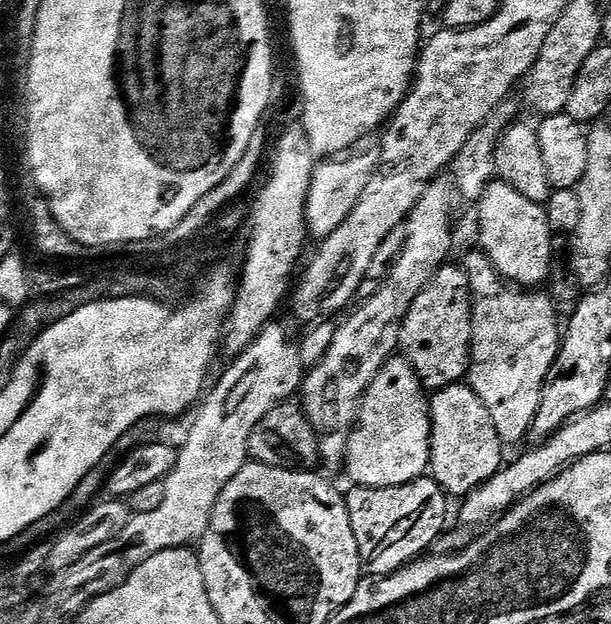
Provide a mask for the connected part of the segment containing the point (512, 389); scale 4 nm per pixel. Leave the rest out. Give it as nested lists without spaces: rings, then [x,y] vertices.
[[[475,250],[462,261],[464,273],[468,275],[470,282],[470,290],[472,291],[472,351],[470,353],[470,363],[468,365],[468,375],[466,383],[469,388],[474,390],[474,394],[478,394],[478,398],[482,398],[482,406],[486,406],[486,410],[490,410],[490,418],[494,422],[494,430],[498,430],[501,441],[505,445],[511,446],[519,440],[528,440],[532,431],[532,423],[538,414],[538,406],[542,402],[542,390],[546,378],[550,374],[550,370],[554,366],[556,356],[560,352],[560,342],[562,339],[562,320],[556,315],[556,307],[552,304],[552,298],[544,290],[525,290],[505,279],[503,279],[496,267],[491,264],[484,255],[483,251]]]

